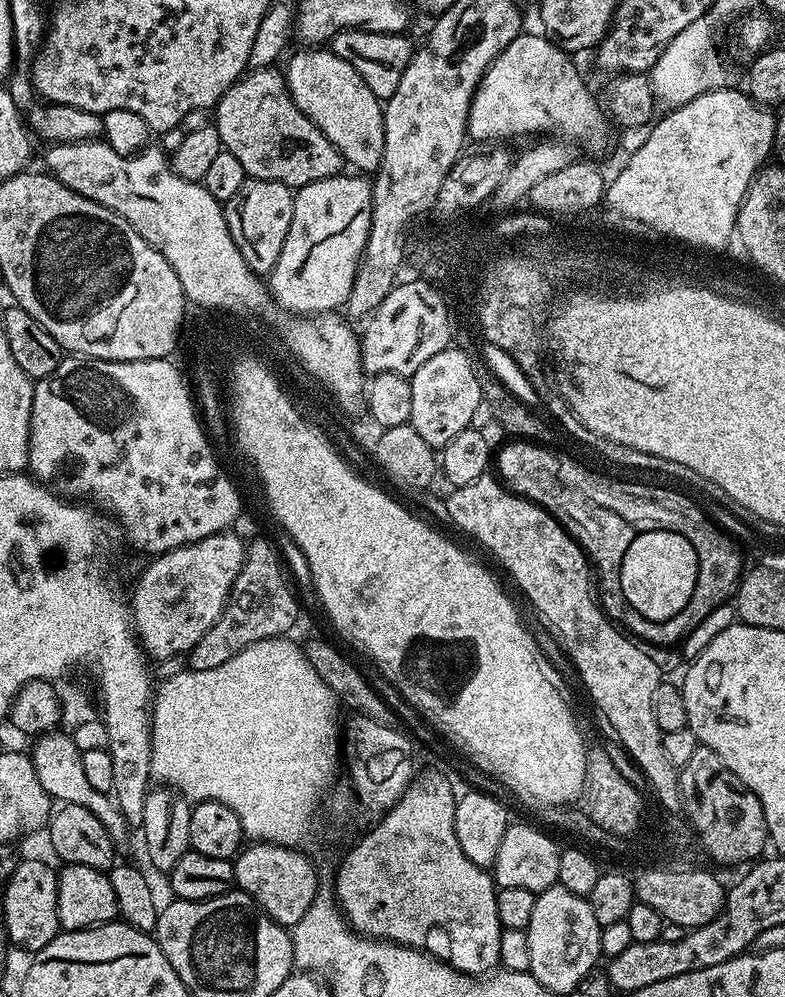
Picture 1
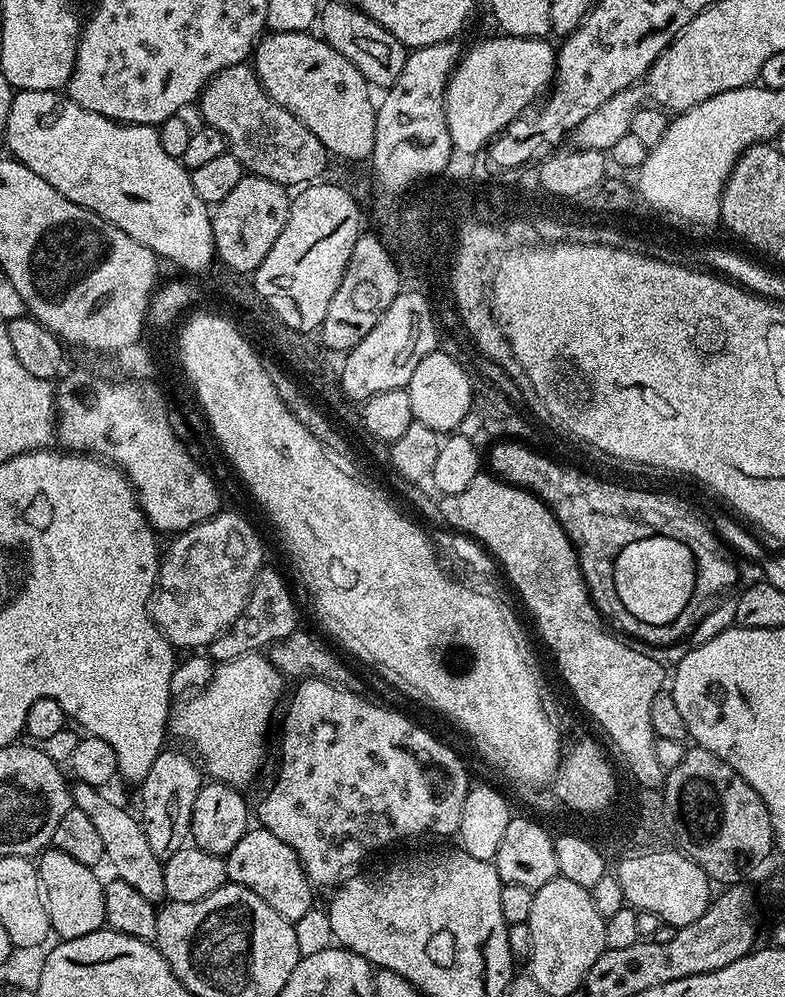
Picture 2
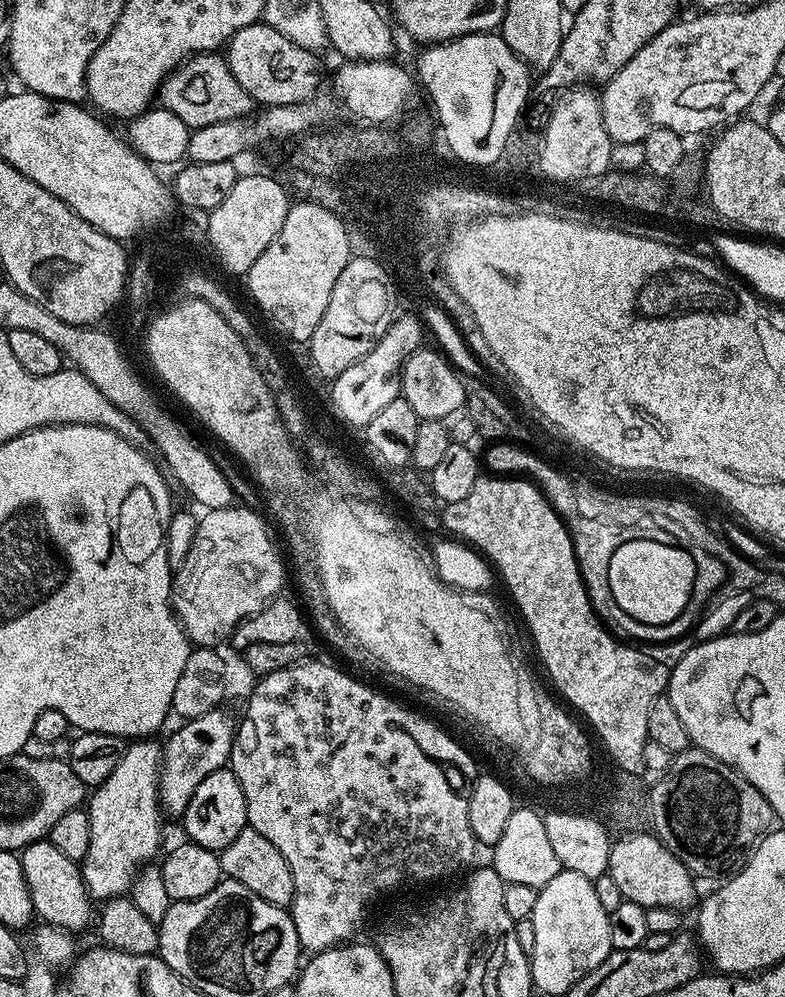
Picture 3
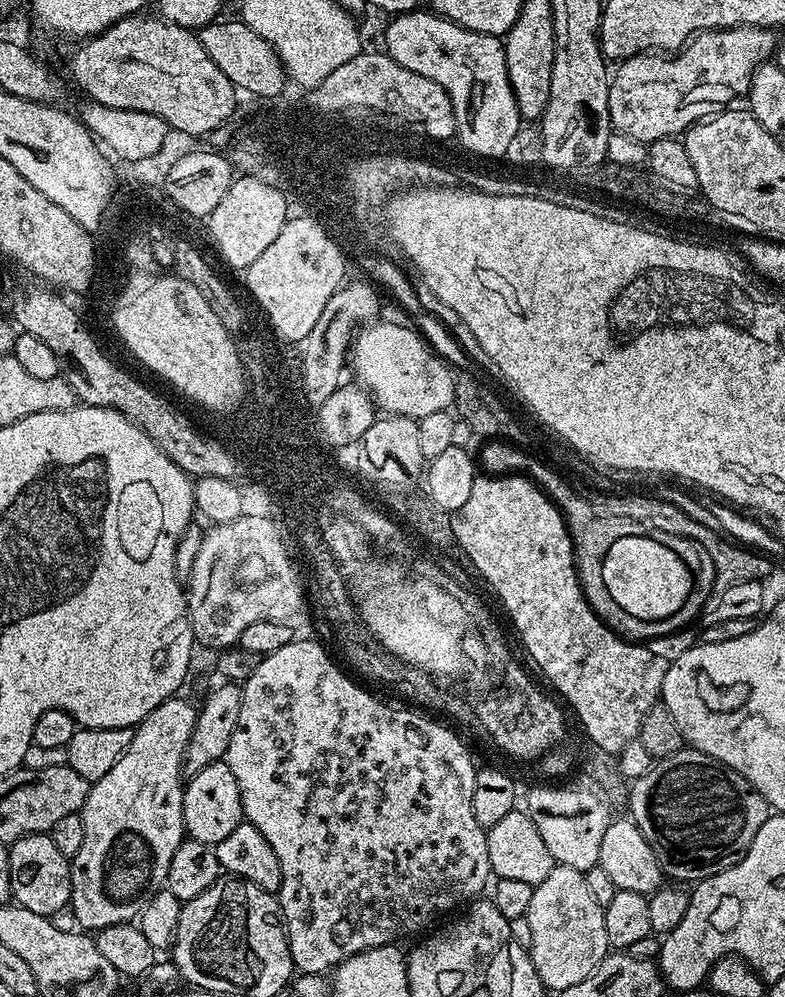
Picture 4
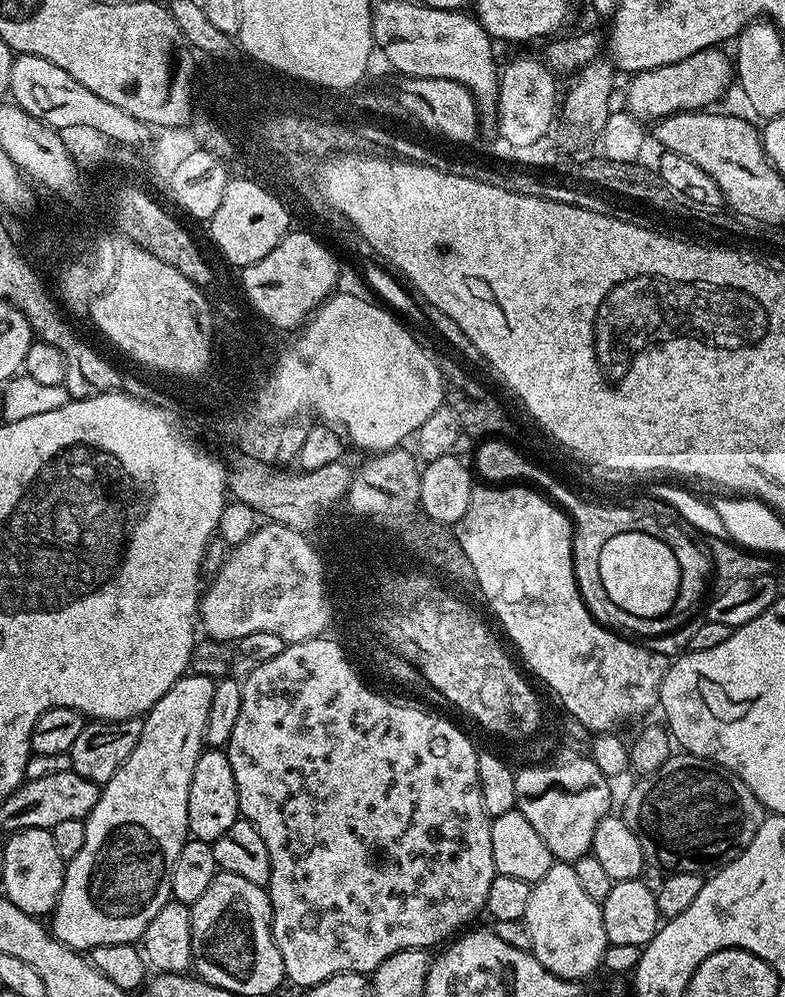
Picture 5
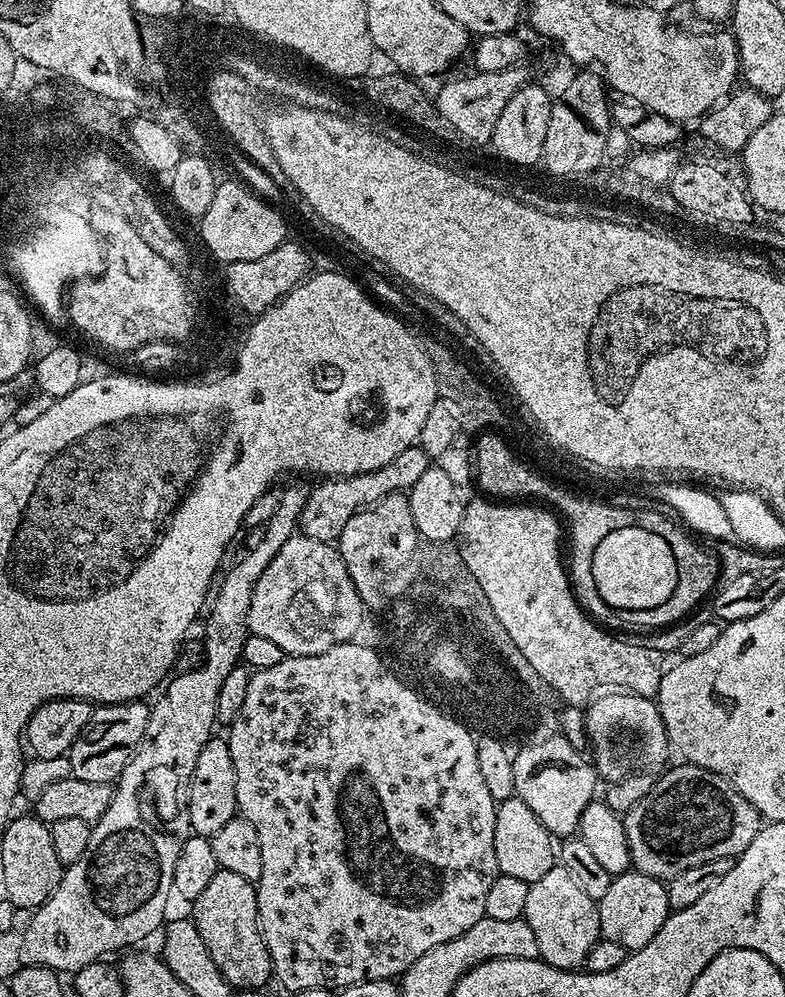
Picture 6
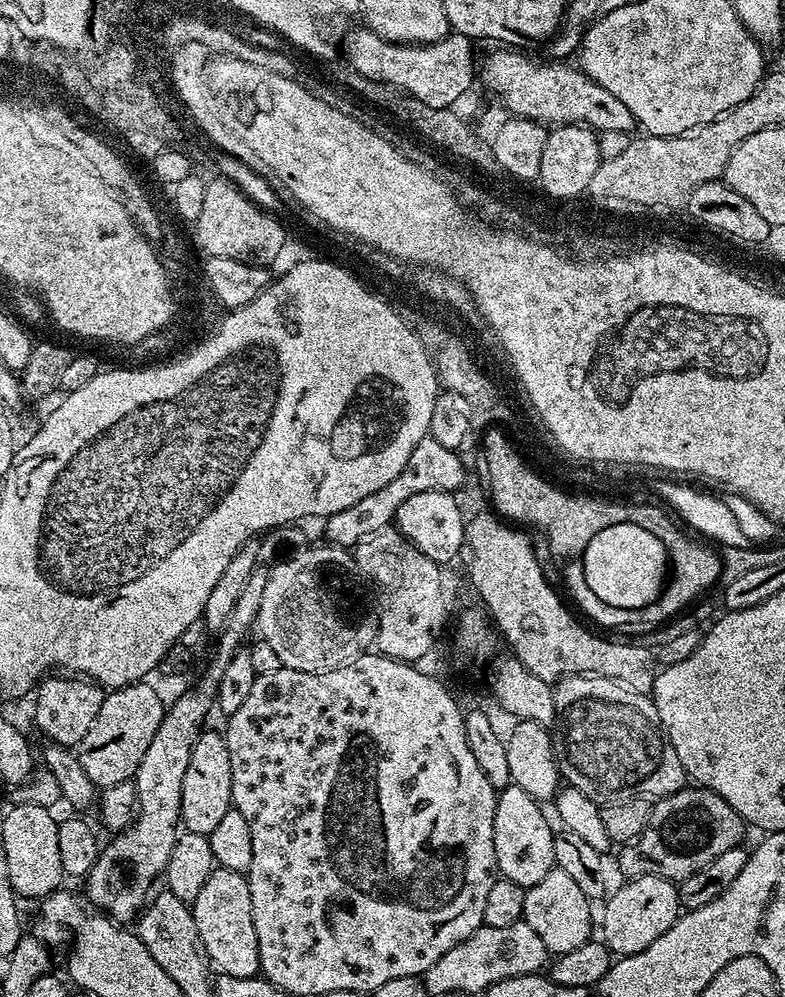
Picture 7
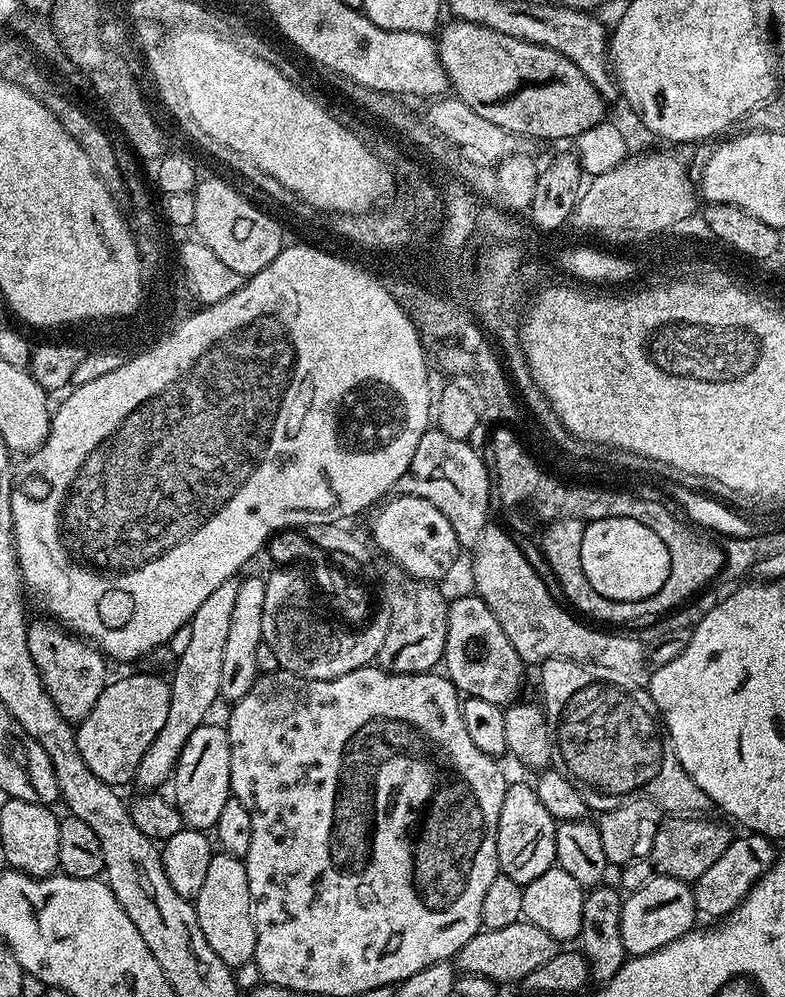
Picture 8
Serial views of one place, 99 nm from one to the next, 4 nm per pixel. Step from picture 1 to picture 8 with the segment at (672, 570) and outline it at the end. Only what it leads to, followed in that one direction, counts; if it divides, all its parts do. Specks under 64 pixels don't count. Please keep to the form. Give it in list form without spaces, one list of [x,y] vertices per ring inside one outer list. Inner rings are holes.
[[[602,518],[585,523],[582,534],[584,580],[606,598],[634,602],[657,594],[670,572],[670,551],[647,526],[634,518]]]

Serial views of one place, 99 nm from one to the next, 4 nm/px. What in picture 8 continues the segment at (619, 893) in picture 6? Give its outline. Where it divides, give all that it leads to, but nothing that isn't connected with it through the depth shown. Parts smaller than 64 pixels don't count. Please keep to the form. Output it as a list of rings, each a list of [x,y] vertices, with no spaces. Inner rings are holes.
[[[653,875],[641,888],[623,897],[620,905],[620,937],[629,957],[645,956],[692,931],[698,920],[692,889],[678,878]]]

